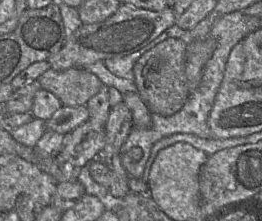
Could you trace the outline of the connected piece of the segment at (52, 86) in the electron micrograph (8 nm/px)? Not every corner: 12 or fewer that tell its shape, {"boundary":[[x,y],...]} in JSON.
{"boundary":[[85,68],[38,79],[63,106],[86,105],[104,86]]}

